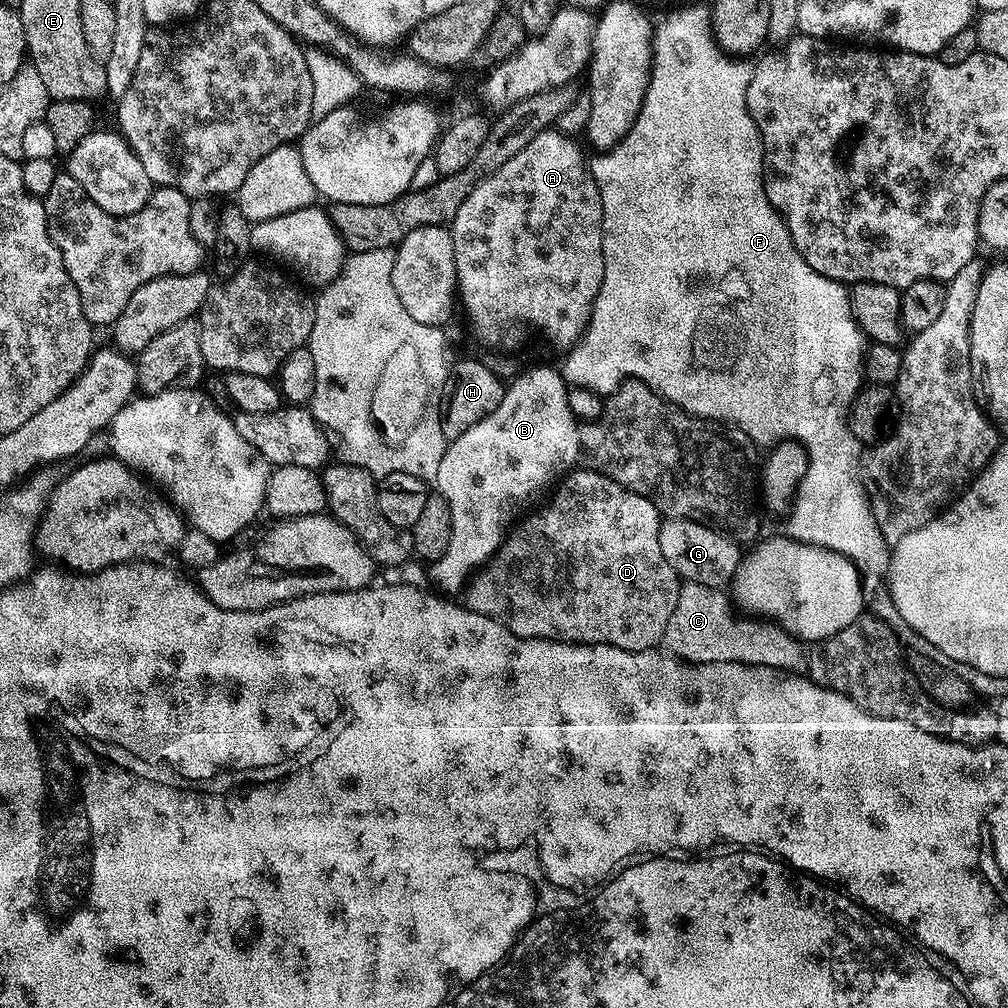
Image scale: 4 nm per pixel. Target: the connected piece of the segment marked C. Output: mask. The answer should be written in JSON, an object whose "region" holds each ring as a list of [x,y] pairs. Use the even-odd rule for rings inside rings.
{"region":[[[684,582],[681,583],[680,586],[680,593],[678,594],[678,602],[674,602],[674,614],[672,615],[672,620],[670,622],[666,622],[666,630],[664,631],[664,638],[662,641],[663,647],[665,649],[670,650],[671,655],[682,659],[682,660],[687,660],[689,664],[705,664],[706,662],[738,662],[739,664],[757,664],[758,666],[770,666],[771,668],[777,668],[778,670],[782,670],[783,672],[795,672],[797,674],[804,674],[807,673],[808,670],[808,654],[805,648],[805,645],[803,643],[801,643],[801,641],[797,640],[795,636],[791,636],[789,634],[789,632],[786,631],[785,628],[781,628],[779,624],[773,624],[763,618],[740,618],[740,619],[744,619],[744,620],[734,620],[731,616],[730,613],[728,613],[728,604],[729,601],[726,599],[725,596],[725,600],[724,601],[724,596],[723,596],[723,591],[711,588],[710,586],[706,586],[705,584],[693,584],[691,582]]]}

